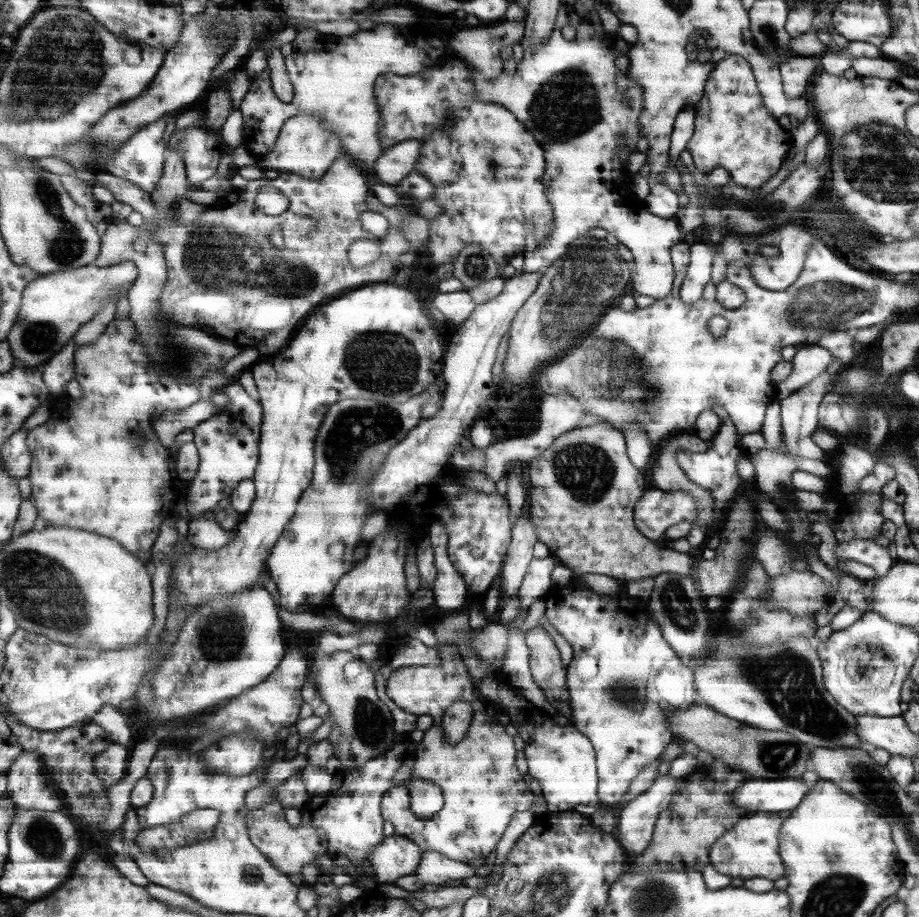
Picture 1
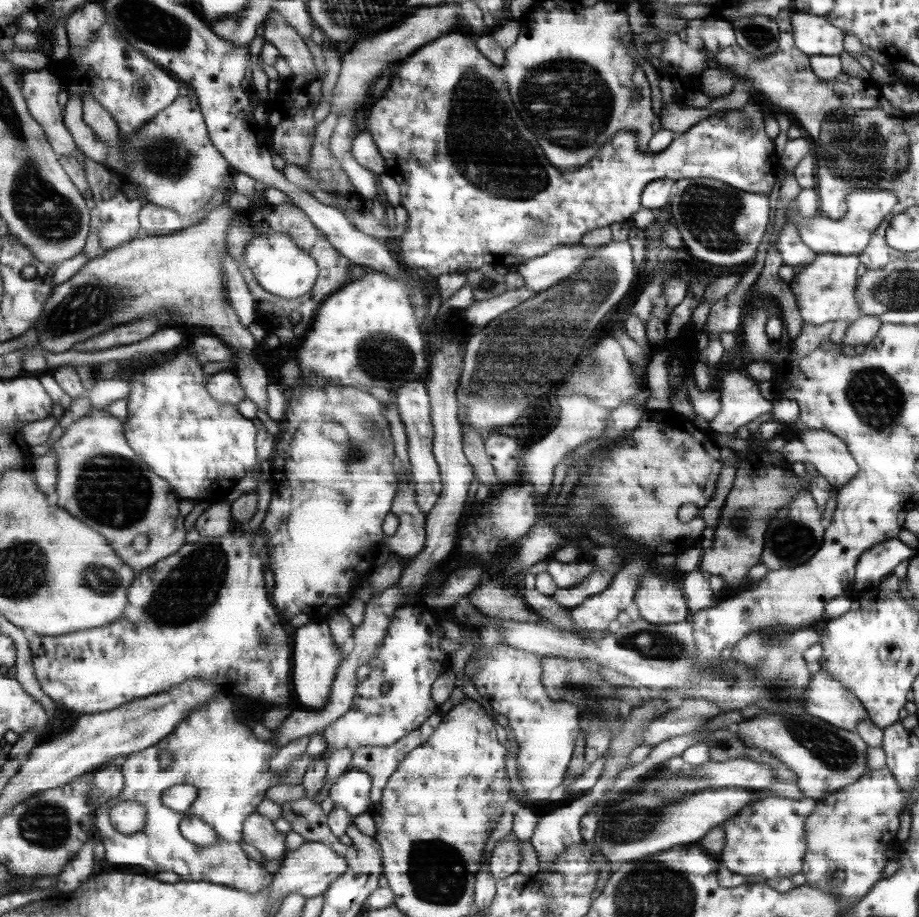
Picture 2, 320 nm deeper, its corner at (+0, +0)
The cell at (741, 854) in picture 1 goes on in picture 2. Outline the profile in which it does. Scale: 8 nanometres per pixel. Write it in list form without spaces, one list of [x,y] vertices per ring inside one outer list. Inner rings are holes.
[[[771,796],[755,799],[719,827],[724,830],[726,842],[721,851],[721,864],[729,872],[743,874],[749,879],[783,876],[791,878],[802,867],[806,849],[805,821],[815,808],[816,800],[803,797],[789,799]]]

